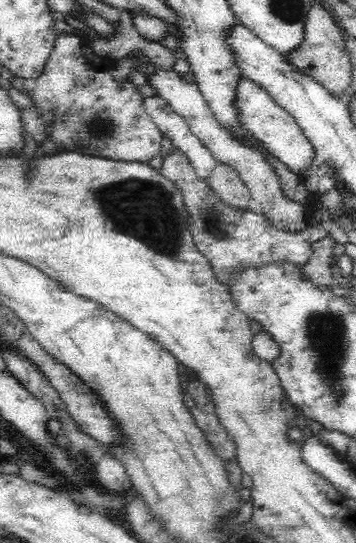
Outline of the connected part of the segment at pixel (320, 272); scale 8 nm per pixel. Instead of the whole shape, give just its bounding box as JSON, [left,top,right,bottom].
[304,235,335,285]

